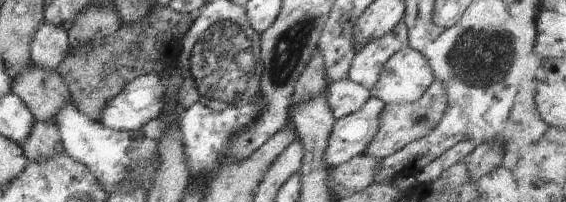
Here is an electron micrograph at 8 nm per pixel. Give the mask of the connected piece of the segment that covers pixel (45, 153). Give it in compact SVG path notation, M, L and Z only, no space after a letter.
M37 120L22 149L29 161L53 158L57 154L65 153L57 125Z

